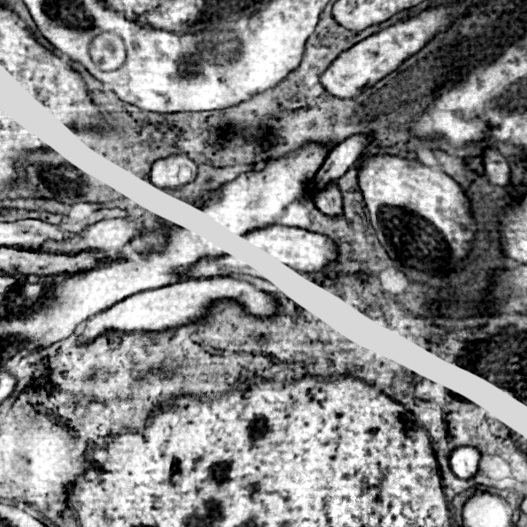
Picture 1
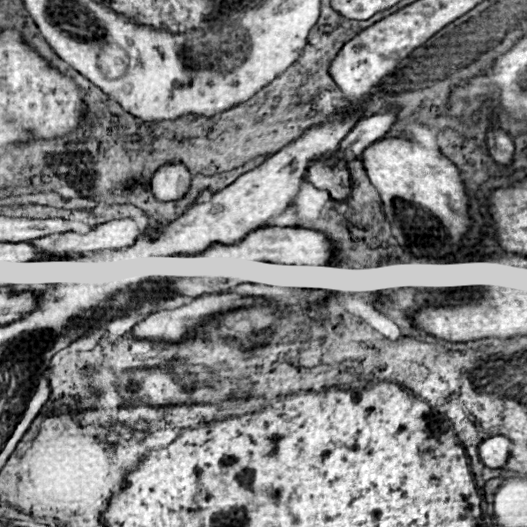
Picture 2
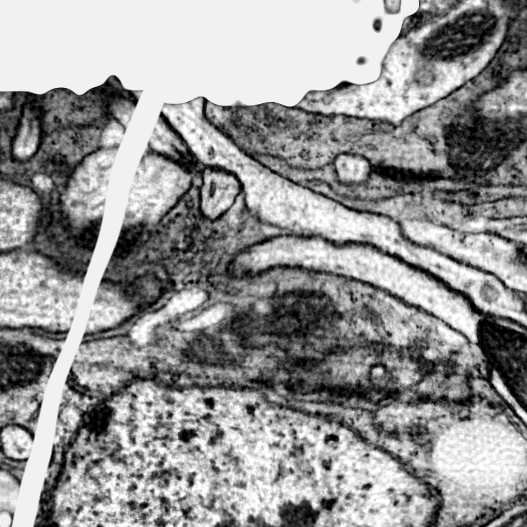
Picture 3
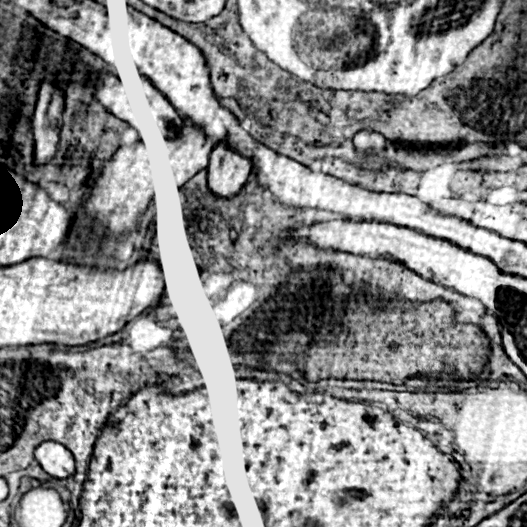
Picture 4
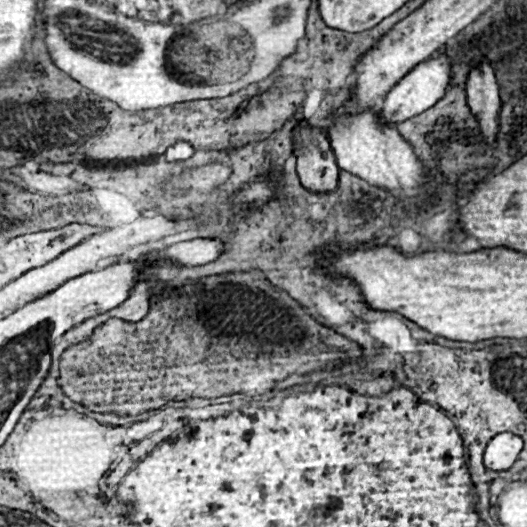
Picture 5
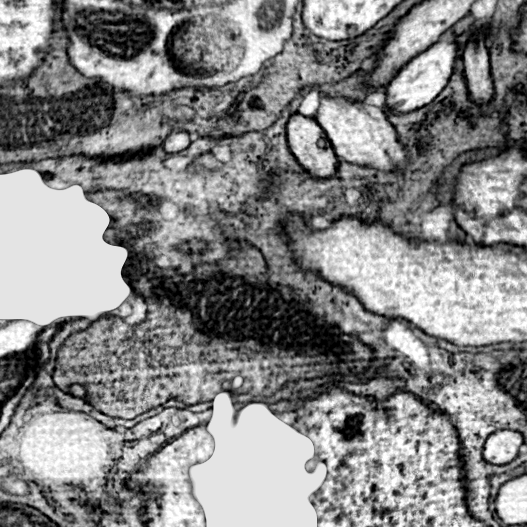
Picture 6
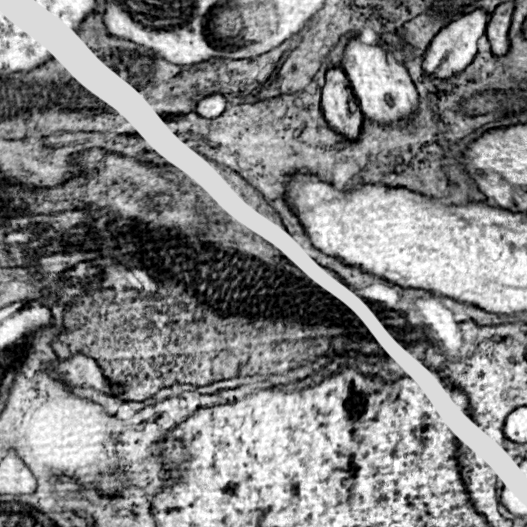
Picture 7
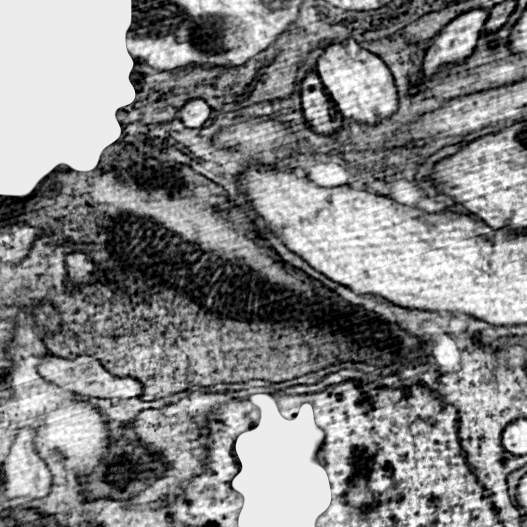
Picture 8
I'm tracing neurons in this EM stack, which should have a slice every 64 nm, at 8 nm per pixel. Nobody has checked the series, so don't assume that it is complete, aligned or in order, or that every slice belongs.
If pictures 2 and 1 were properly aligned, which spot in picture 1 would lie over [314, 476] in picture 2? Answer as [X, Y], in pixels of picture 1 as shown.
[290, 470]

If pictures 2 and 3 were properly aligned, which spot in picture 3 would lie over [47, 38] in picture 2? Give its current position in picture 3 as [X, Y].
[495, 55]

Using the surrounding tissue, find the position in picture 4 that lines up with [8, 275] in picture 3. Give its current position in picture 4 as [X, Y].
[23, 287]

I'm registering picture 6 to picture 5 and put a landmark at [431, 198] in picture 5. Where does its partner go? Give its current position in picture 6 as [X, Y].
[433, 192]

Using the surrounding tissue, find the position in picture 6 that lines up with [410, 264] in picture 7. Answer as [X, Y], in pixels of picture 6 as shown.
[388, 296]

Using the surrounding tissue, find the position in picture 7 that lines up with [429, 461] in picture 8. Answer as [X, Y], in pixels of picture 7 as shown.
[418, 467]

